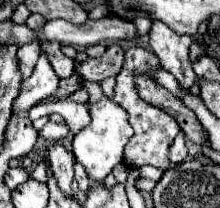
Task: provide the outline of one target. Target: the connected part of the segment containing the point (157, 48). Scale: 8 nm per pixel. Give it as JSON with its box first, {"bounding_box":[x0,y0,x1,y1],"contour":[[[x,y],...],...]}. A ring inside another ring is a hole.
{"bounding_box":[149,22,197,90],"contour":[[[153,22],[153,28],[149,32],[149,46],[151,52],[159,58],[161,68],[171,72],[183,86],[183,90],[189,90],[195,84],[197,76],[189,60],[189,46],[191,46],[189,36],[175,34],[163,22]]]}

